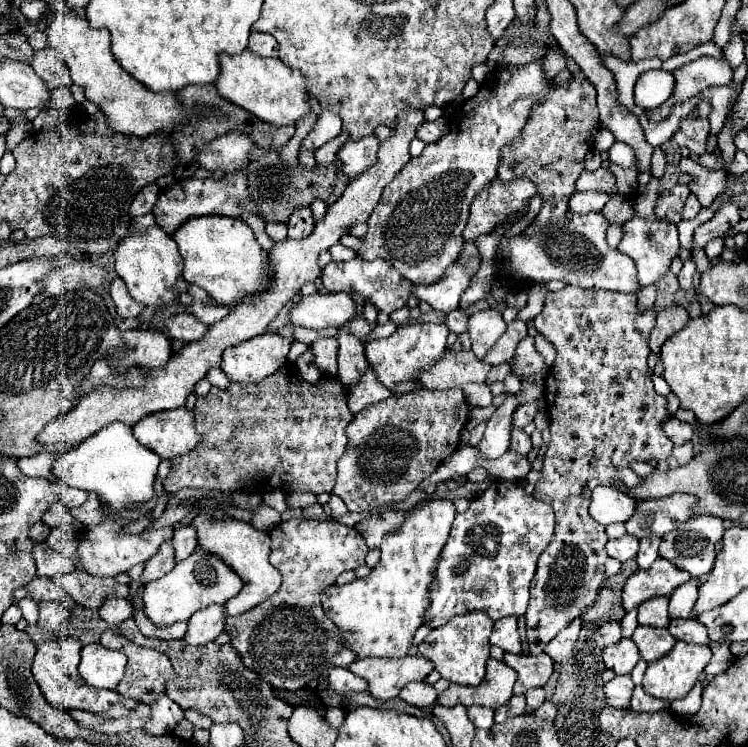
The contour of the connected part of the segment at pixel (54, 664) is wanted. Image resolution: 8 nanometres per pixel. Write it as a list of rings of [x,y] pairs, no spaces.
[[[58,637],[58,639],[48,639],[38,645],[34,663],[32,663],[32,675],[40,683],[42,695],[58,709],[70,711],[70,709],[84,709],[84,711],[94,711],[94,713],[106,713],[110,717],[126,715],[126,711],[134,709],[138,701],[126,699],[118,691],[108,691],[108,689],[94,689],[86,685],[86,681],[78,673],[78,661],[80,661],[80,649],[82,643],[74,637]]]

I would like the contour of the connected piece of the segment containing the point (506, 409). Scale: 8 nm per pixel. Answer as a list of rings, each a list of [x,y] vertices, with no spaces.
[[[512,393],[506,397],[506,401],[494,411],[490,421],[486,423],[484,437],[478,445],[482,457],[486,459],[498,459],[504,455],[510,447],[510,433],[512,433],[512,415],[516,407],[520,405],[518,401],[520,393]]]

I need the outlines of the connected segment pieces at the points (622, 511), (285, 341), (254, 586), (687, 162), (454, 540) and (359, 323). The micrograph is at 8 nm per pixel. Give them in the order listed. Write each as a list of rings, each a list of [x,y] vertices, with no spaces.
[[[598,485],[592,491],[590,517],[600,525],[610,525],[616,521],[624,523],[632,517],[634,509],[636,509],[636,501],[610,485]]]
[[[264,333],[258,335],[254,339],[248,339],[246,343],[228,347],[222,355],[222,371],[238,383],[260,383],[262,379],[266,379],[268,375],[276,373],[284,363],[286,363],[286,355],[290,351],[292,339],[290,337],[282,337],[278,333]]]
[[[198,513],[192,523],[198,529],[198,545],[204,547],[206,551],[218,555],[220,559],[224,559],[238,573],[238,577],[244,583],[242,591],[226,603],[228,615],[242,615],[242,613],[250,611],[258,603],[266,601],[280,587],[278,569],[272,567],[270,561],[268,561],[268,555],[270,555],[268,533],[258,531],[250,523],[244,523],[244,521],[238,521],[238,519],[232,519],[232,517],[228,517],[224,521],[218,521],[216,517],[208,517],[206,513]]]
[[[682,157],[678,167],[682,173],[688,173],[692,177],[690,191],[698,197],[702,207],[710,207],[710,203],[716,199],[718,193],[722,193],[722,189],[726,185],[726,171],[722,171],[722,169],[720,171],[704,169],[690,157]]]
[[[490,481],[480,495],[470,499],[470,507],[454,519],[432,583],[426,623],[442,627],[452,617],[476,609],[486,611],[492,621],[524,615],[538,557],[550,543],[552,533],[554,511],[550,503],[528,495],[520,481]]]
[[[358,317],[358,319],[350,321],[350,325],[346,325],[346,327],[348,327],[350,331],[354,331],[354,335],[358,335],[358,339],[370,341],[370,339],[372,339],[372,331],[374,331],[376,325],[370,325],[364,317]]]

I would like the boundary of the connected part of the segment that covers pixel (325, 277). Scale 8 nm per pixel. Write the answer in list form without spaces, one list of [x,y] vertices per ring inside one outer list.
[[[354,257],[352,261],[346,261],[346,263],[328,263],[322,271],[322,281],[330,293],[340,293],[340,291],[360,293],[364,299],[372,301],[378,311],[388,315],[392,311],[402,309],[412,295],[412,283],[402,275],[398,275],[398,271],[394,271],[394,267],[386,263],[386,259],[364,261],[362,257]]]

